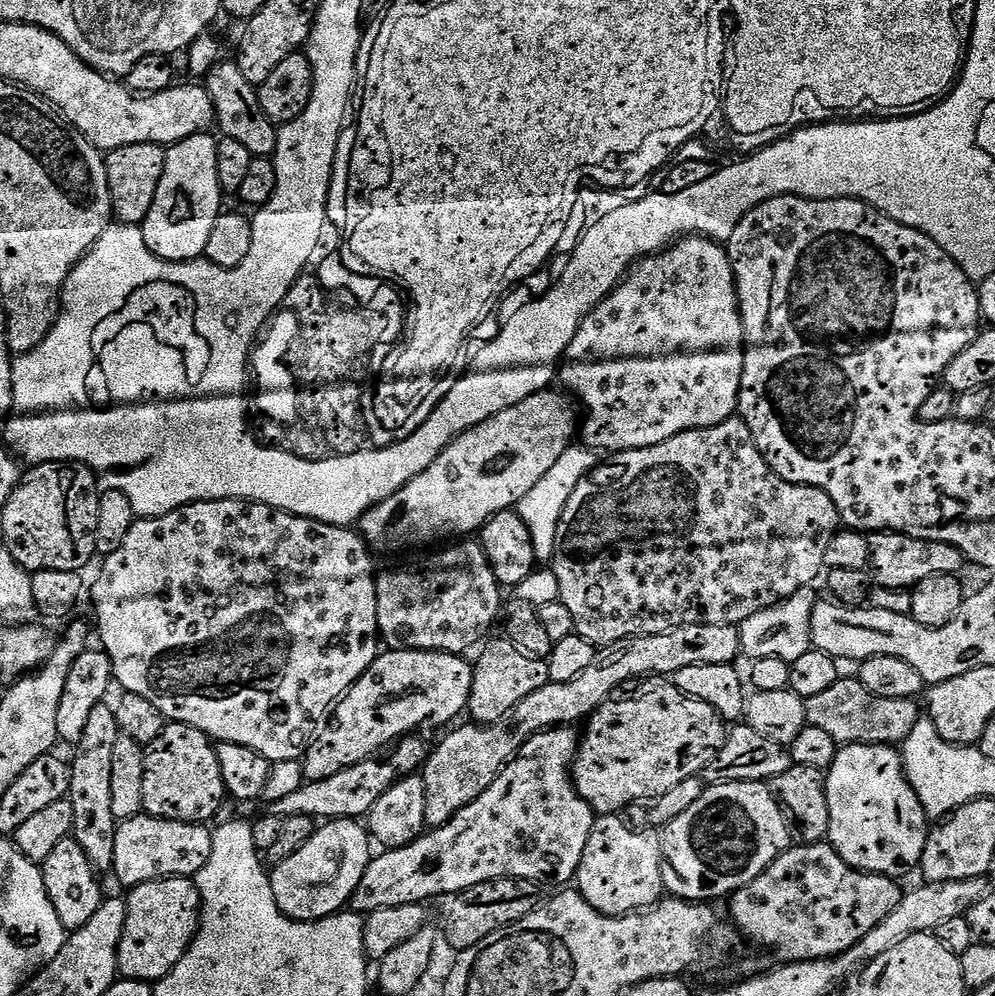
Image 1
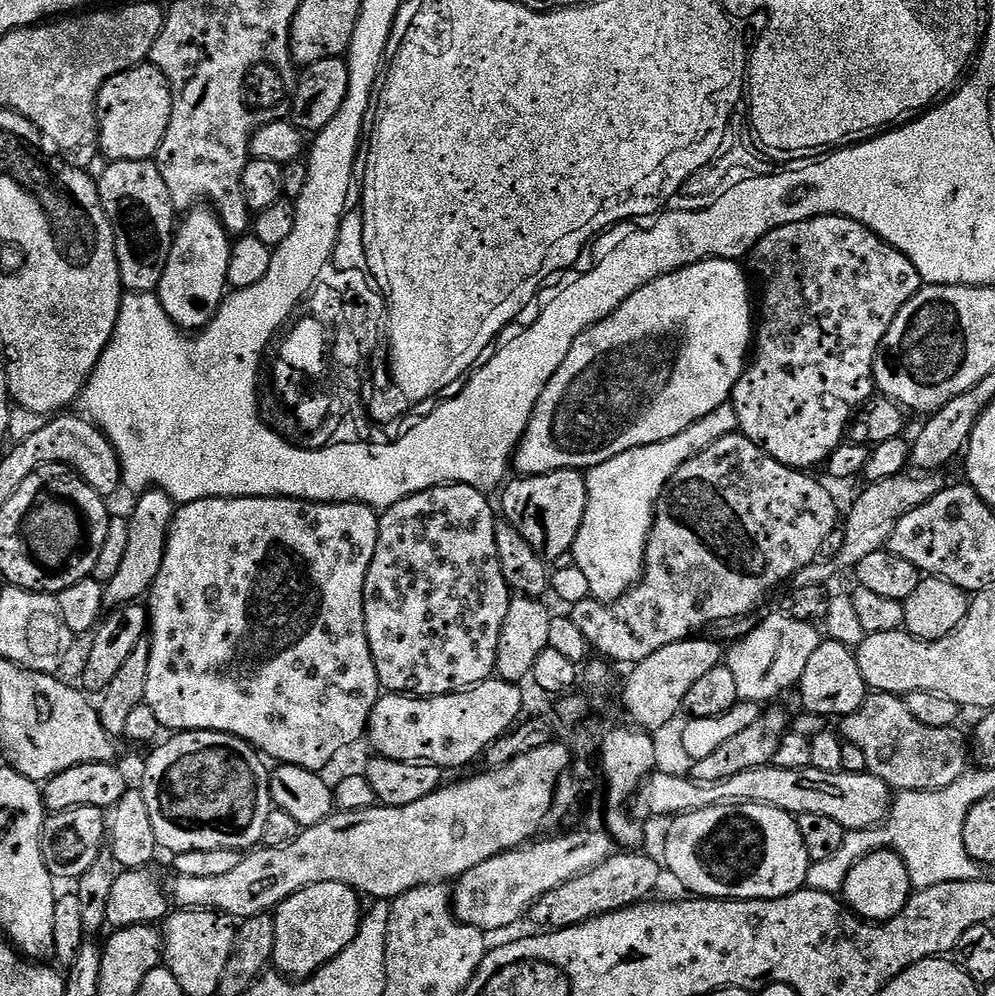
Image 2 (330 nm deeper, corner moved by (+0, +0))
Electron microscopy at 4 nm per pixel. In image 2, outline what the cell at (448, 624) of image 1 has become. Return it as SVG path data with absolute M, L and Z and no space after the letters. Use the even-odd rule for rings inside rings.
M441 484L438 488L408 496L402 502L383 509L380 516L378 550L374 550L374 562L370 562L370 570L366 574L364 621L376 677L380 679L380 687L385 693L399 692L406 696L422 697L445 696L451 692L465 692L475 684L493 679L498 658L498 638L502 634L502 622L506 622L510 589L506 578L502 578L502 566L498 562L498 546L494 538L498 516L497 513L492 513L492 508L484 496L487 495L481 489L465 484Z

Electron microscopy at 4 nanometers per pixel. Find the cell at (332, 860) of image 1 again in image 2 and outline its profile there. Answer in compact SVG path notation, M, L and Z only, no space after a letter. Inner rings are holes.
M322 882L303 888L282 901L274 912L276 941L272 964L275 971L289 978L307 978L342 954L342 950L354 942L360 929L362 907L359 899L355 888L338 882Z

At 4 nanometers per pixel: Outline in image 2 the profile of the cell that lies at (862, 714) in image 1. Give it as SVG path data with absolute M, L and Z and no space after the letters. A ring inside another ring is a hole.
M872 692L864 699L862 706L854 710L854 714L843 717L842 724L844 724L843 739L862 749L868 771L873 776L882 778L882 782L886 782L893 790L900 792L940 790L950 786L950 782L958 782L958 778L962 778L970 768L970 744L966 736L959 732L959 727L925 726L923 722L918 722L918 718L914 718L914 714L910 714L910 710L899 695L890 692Z

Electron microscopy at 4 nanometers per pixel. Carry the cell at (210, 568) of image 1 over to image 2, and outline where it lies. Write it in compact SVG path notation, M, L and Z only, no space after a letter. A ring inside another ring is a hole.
M219 496L218 498L206 498L195 500L189 504L181 504L177 507L176 517L168 531L166 550L162 558L162 570L158 570L158 578L154 578L151 589L146 597L146 607L150 621L150 671L146 674L146 694L144 703L154 710L158 717L161 729L177 732L225 732L231 736L245 740L252 745L257 752L263 754L269 761L282 764L302 766L311 772L320 772L324 767L343 750L347 744L352 744L356 739L363 737L368 730L368 719L374 710L376 701L382 695L380 679L376 677L374 658L370 654L370 642L366 634L366 622L364 621L364 587L366 586L366 574L370 570L370 562L374 562L374 550L378 550L378 534L380 533L380 516L377 509L368 504L318 504L314 500L290 500L287 496L245 496L233 498Z

